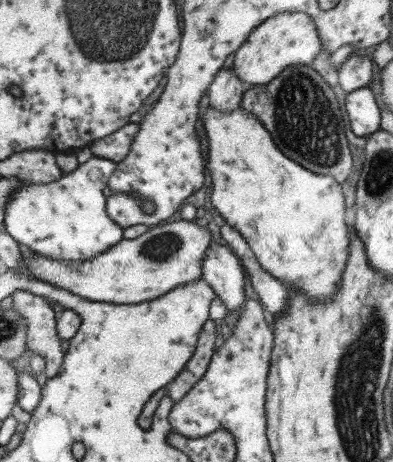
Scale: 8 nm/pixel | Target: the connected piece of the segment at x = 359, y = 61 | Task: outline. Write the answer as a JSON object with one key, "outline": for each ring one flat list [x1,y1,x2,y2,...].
{"outline":[[356,54,336,67,339,86,345,93,367,86,373,79,374,71,371,60]]}

